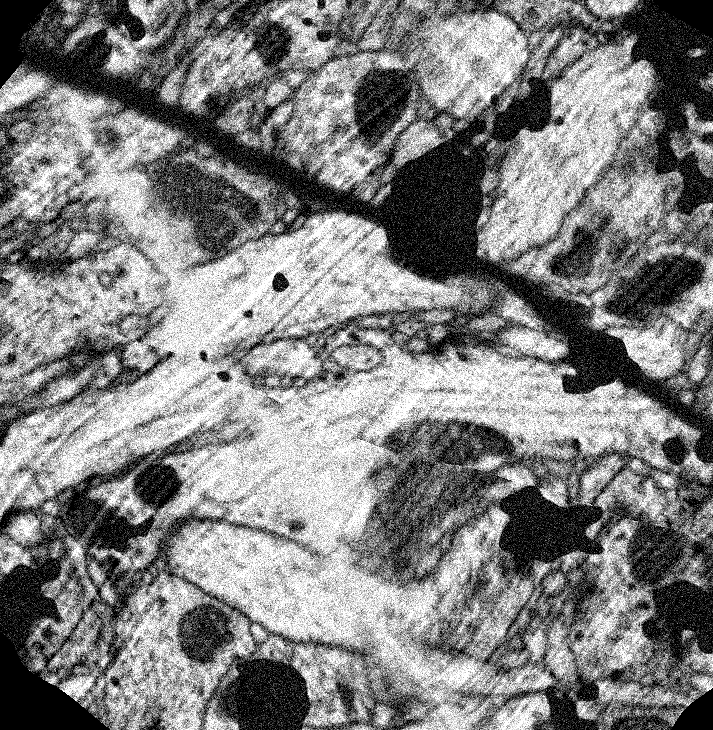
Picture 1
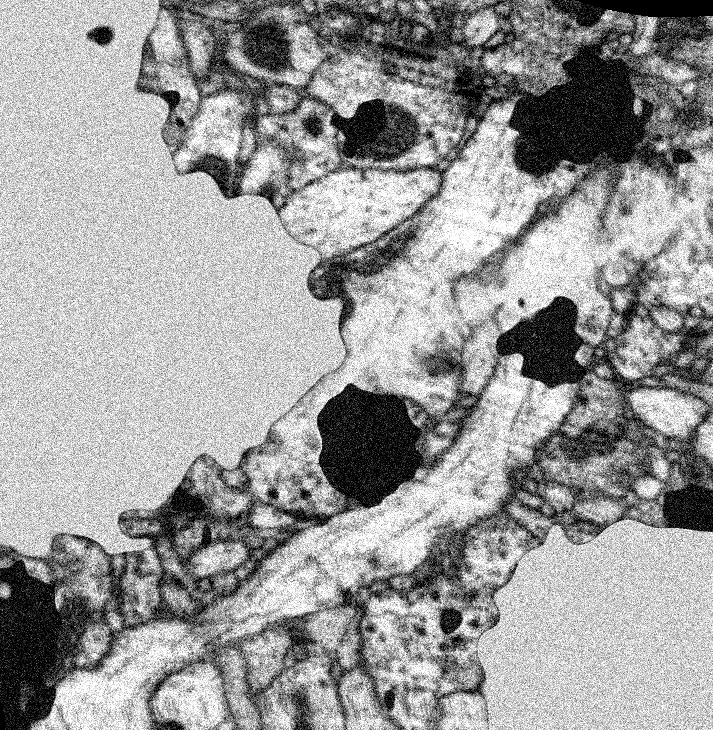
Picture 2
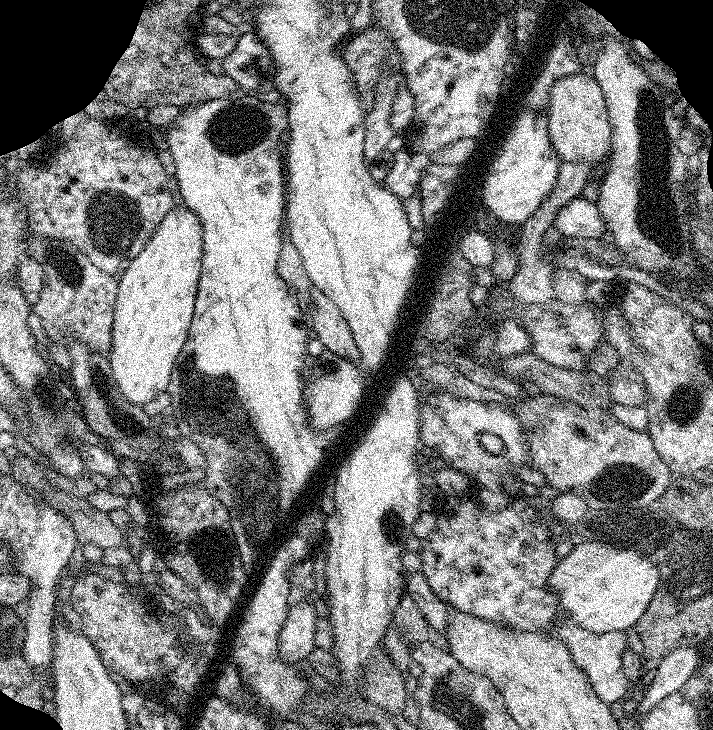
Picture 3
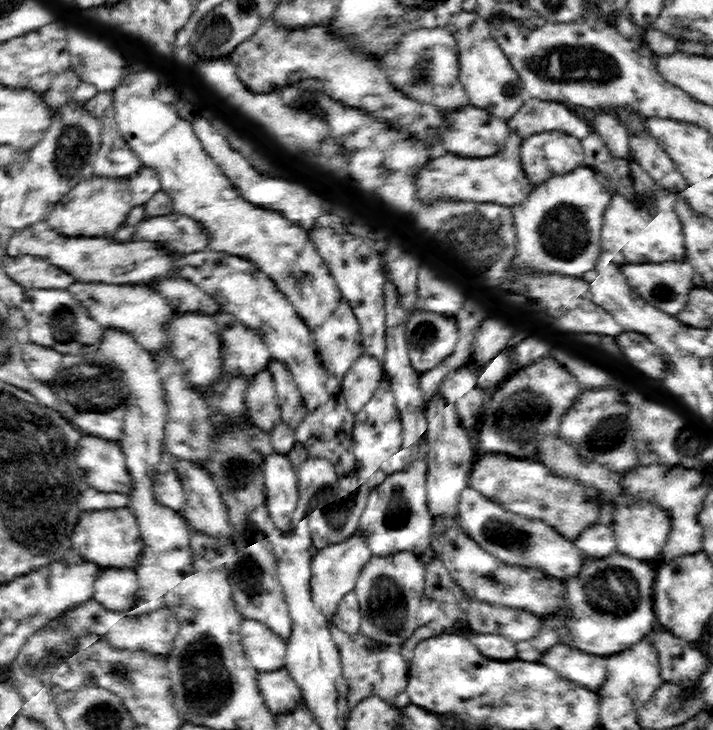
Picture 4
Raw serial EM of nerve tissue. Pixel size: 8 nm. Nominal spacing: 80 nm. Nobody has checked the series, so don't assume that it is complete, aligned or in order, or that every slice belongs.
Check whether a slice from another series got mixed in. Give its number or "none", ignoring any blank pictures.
4

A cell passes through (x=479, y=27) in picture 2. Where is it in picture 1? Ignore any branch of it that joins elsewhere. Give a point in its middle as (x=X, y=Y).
(x=78, y=692)

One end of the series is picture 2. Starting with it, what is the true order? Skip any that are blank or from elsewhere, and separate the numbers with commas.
2, 3, 1

